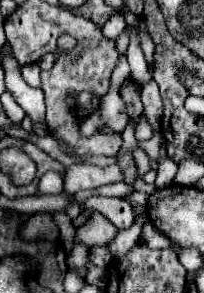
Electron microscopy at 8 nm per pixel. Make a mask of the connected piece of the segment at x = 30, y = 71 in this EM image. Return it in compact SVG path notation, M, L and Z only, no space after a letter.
M30 63L30 65L24 65L22 67L22 77L28 85L32 87L40 87L40 67L36 63Z

